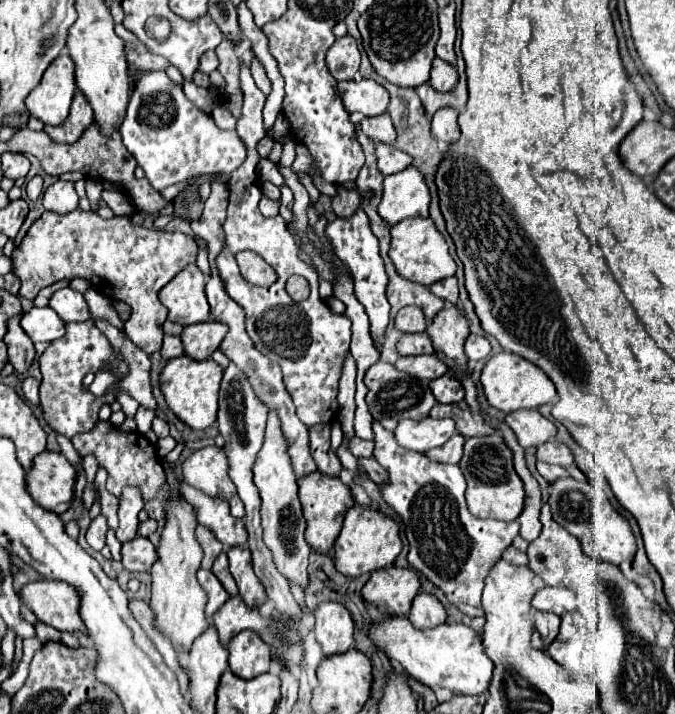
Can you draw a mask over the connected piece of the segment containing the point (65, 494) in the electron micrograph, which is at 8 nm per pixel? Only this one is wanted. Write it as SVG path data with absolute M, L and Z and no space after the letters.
M41 452L25 474L27 492L45 510L61 514L73 502L77 474L61 452Z

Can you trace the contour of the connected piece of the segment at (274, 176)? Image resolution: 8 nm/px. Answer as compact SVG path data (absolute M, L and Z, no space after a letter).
M259 158L257 174L259 174L261 180L269 180L269 182L273 182L275 186L281 186L281 184L285 182L283 176L279 174L279 170L275 168L275 164L273 164L269 158Z

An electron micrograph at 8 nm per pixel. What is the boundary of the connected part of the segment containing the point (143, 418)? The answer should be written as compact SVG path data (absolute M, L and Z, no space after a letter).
M139 408L137 414L135 414L137 430L139 430L141 434L147 434L147 432L151 430L151 422L153 422L153 418L155 418L155 412L149 412L149 410L145 410L145 408Z

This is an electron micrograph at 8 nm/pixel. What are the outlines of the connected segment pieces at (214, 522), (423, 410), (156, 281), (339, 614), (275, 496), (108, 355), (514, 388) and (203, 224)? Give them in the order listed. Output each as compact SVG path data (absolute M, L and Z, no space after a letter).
M179 482L179 488L183 496L189 500L189 504L197 508L197 522L207 526L225 548L247 546L247 532L243 520L237 520L229 514L229 504L225 504L225 500L209 498L185 482Z
M375 362L367 374L365 374L365 384L369 388L367 394L367 404L369 404L369 412L375 420L383 420L383 418L395 418L395 420L403 420L403 418L427 418L431 408L437 404L437 400L433 398L433 392L429 388L429 380L419 380L415 376L409 376L405 372L399 372L393 364L387 362Z
M73 210L69 214L55 214L55 212L45 212L33 226L27 230L23 236L23 244L19 244L13 250L11 262L13 262L13 274L21 280L21 290L19 296L35 300L41 288L51 286L59 280L65 278L85 278L91 282L91 286L101 292L103 296L111 300L121 300L131 306L131 316L125 322L125 332L127 336L143 348L143 352L151 354L161 348L163 340L163 322L167 320L167 308L159 302L157 294L159 290L173 280L185 266L193 264L197 258L197 244L193 238L181 234L181 232L157 232L157 230L147 230L137 224L133 224L130 218L125 216L115 216L111 219L103 219L97 212L85 212L85 210Z
M323 602L315 612L315 638L325 656L347 652L353 644L353 620L339 602Z
M271 412L267 420L267 432L263 448L255 460L253 466L253 480L259 488L261 496L261 526L263 526L263 542L273 554L273 562L277 570L287 578L289 584L297 584L303 590L309 584L309 572L307 572L307 558L309 558L309 546L303 538L305 532L305 518L301 514L301 504L297 498L297 482L295 474L291 470L291 460L285 448L285 440L281 434L281 426L277 416Z
M91 320L65 324L65 336L51 342L47 346L47 350L41 354L41 358L39 358L41 374L43 374L41 408L43 408L43 416L45 416L47 424L55 432L59 432L67 438L73 438L79 432L87 432L89 428L93 428L97 414L99 414L99 408L105 402L111 404L115 400L115 396L111 392L103 398L97 398L91 392L87 392L85 388L81 388L83 376L89 372L97 372L107 362L111 362L115 372L119 372L119 374L125 372L121 358L111 350L109 342L105 340L105 336L97 330L97 326Z
M501 352L501 354L495 354L489 358L489 362L485 364L485 368L481 372L481 384L483 384L489 406L493 406L505 414L521 410L521 408L539 408L547 402L553 402L557 396L553 382L545 376L545 372L541 368L537 368L529 360L525 360L517 354L511 354L511 352Z
M219 180L211 184L211 196L205 202L203 216L199 220L191 222L191 230L195 236L201 236L209 242L209 262L213 262L213 256L221 252L223 244L223 222L227 218L227 186Z

